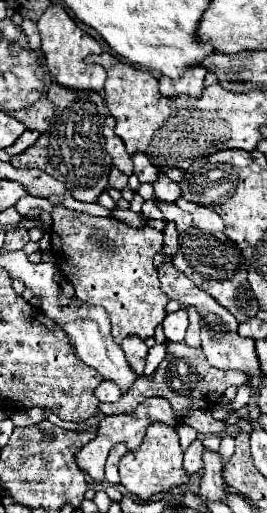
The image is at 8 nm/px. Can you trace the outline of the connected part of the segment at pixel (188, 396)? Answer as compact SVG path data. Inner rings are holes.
M184 341L180 343L170 343L168 353L164 357L164 361L158 365L158 369L152 373L152 377L146 375L138 375L136 381L132 383L132 387L116 401L116 403L100 403L100 411L104 415L118 415L118 413L132 413L142 401L146 401L148 397L164 397L172 403L176 417L182 417L184 411L188 409L212 409L216 405L216 401L224 395L224 391L230 385L242 385L246 383L248 377L246 373L238 373L238 371L222 371L222 369L214 369L200 347L190 347Z

